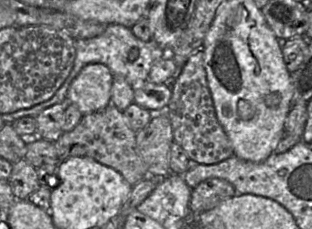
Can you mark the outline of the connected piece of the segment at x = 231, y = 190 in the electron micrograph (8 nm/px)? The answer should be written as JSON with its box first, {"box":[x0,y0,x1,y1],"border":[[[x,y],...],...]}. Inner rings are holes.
{"box":[190,178,235,213],"border":[[[221,178],[206,179],[192,189],[190,210],[192,213],[210,210],[223,200],[235,195],[235,188],[227,180]]]}

